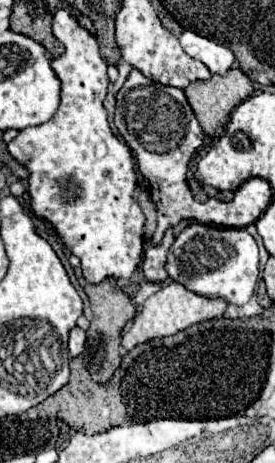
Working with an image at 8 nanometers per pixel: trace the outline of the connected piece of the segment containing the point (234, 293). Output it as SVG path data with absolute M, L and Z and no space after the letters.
M193 221L175 237L165 259L165 271L175 283L201 297L245 305L259 279L259 249L245 229L221 229Z

